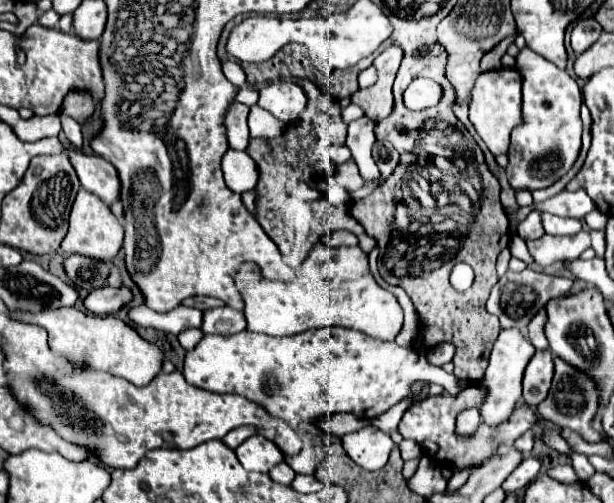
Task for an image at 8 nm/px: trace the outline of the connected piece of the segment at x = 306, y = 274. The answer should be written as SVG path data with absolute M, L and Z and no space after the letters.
M317 243L293 281L271 283L261 279L253 265L243 265L237 271L237 283L243 289L243 313L247 331L251 333L285 337L317 327L347 327L381 341L393 341L403 325L403 311L397 297L375 283L361 247L331 249L325 243Z

